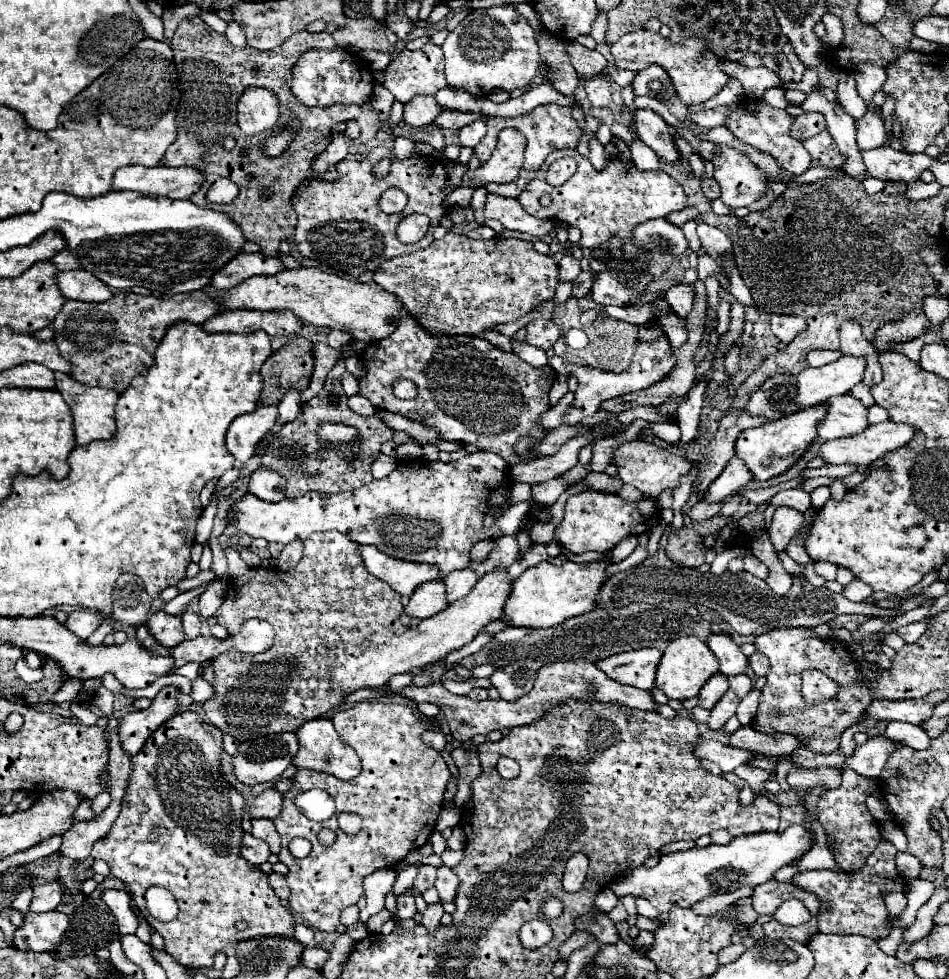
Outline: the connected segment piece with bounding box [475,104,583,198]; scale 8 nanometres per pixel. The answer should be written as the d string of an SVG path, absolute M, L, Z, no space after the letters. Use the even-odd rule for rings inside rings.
M547 104L537 106L535 110L531 110L529 114L517 116L517 118L487 118L487 136L479 142L479 146L475 146L475 154L479 156L480 163L486 162L495 148L495 128L505 128L505 126L513 126L519 128L525 136L527 136L527 148L525 148L525 164L523 170L519 174L519 178L511 184L487 184L485 190L491 194L503 194L509 198L519 196L519 192L523 192L523 188L529 184L529 180L535 178L537 170L541 168L541 164L545 162L545 158L551 154L551 150L559 150L559 148L575 148L583 130L579 128L579 124L573 120L571 116L571 108L563 108L557 104Z

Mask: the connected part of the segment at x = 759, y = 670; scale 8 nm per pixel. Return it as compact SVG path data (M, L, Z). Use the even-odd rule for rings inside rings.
M755 652L753 656L749 656L749 666L755 672L755 676L767 676L769 672L769 660L761 652Z

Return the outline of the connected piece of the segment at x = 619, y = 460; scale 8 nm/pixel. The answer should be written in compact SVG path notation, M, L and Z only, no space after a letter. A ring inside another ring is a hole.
M643 440L621 444L613 456L613 464L619 468L619 478L641 490L647 498L657 498L663 490L675 490L681 484L681 476L687 476L693 468L693 464L685 458Z

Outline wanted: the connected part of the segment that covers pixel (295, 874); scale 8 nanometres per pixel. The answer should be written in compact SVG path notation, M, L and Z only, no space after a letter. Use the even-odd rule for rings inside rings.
M359 702L353 704L347 710L341 710L333 716L333 726L337 730L337 734L341 736L341 740L345 744L349 744L357 756L361 758L361 774L353 780L339 780L335 776L327 776L323 772L315 772L315 770L297 770L293 776L293 786L285 792L283 796L283 806L281 806L281 814L273 820L279 836L281 836L281 852L279 862L283 862L289 872L285 874L287 884L291 888L291 896L289 896L289 908L303 920L307 920L313 928L321 930L321 932L335 932L339 922L339 914L343 908L357 904L357 900L363 896L363 880L365 876L373 874L379 868L393 868L397 862L401 862L411 850L421 848L431 832L435 830L435 822L437 816L441 812L441 802L443 802L443 792L445 786L451 778L451 772L443 760L443 756L429 744L425 744L421 740L421 734L429 728L429 724L421 718L417 718L413 714L413 710L409 706L401 706L401 704L381 704L381 702ZM311 788L321 788L325 790L333 800L335 800L335 814L325 820L325 822L307 822L305 816L301 816L301 812L297 810L297 806L293 804L293 798L301 792L307 792ZM341 812L355 812L361 816L363 824L361 830L357 834L345 834L339 824L337 824L337 814ZM321 828L331 828L337 834L337 840L333 846L321 846L317 840L317 832ZM293 838L307 838L313 844L313 850L307 858L297 860L291 856L291 852L287 850L289 840Z

